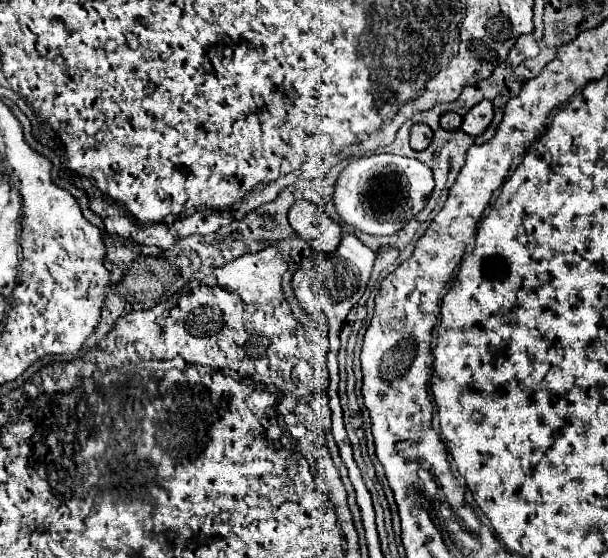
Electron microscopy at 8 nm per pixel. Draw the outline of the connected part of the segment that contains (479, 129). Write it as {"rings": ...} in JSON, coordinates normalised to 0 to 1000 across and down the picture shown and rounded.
{"rings":[[[793,179],[789,186],[783,186],[766,208],[763,208],[763,219],[760,219],[760,233],[773,244],[786,244],[793,240],[803,222],[809,219],[813,211],[813,190],[806,179]]]}

